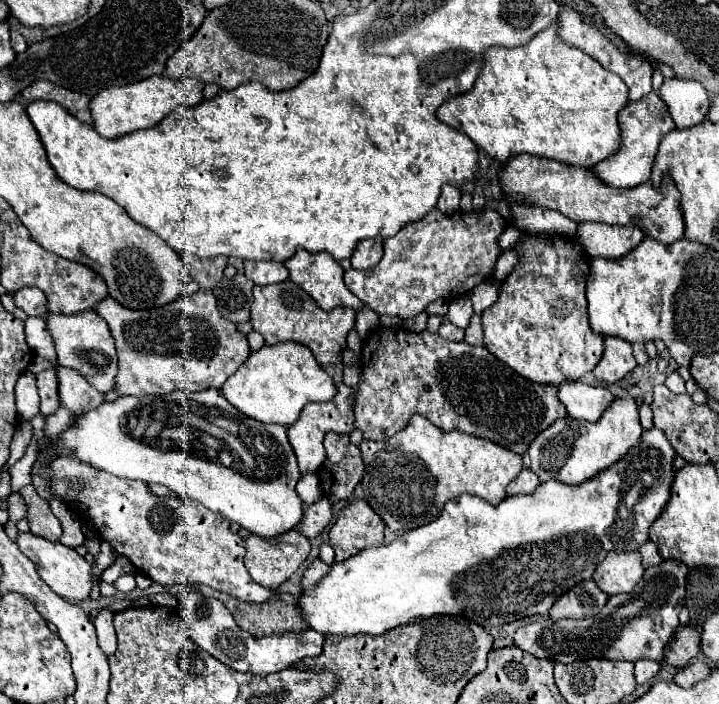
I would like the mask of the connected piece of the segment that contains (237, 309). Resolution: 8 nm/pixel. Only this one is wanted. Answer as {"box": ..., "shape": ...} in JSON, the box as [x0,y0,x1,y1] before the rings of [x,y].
{"box":[213,275,255,323],"shape":[[[235,275],[233,279],[221,279],[213,287],[213,295],[219,303],[219,313],[233,323],[249,321],[249,307],[253,303],[251,295],[253,285],[255,283],[251,283],[251,279],[247,279],[245,275]]]}

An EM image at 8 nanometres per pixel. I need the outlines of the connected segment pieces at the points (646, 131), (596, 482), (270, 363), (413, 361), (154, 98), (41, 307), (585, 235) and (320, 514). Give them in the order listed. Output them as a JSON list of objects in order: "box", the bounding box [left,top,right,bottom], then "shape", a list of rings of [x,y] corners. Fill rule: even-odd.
[{"box":[595,91,675,187],"shape":[[[651,91],[647,97],[629,103],[621,113],[619,113],[619,125],[621,125],[621,137],[623,137],[623,147],[609,159],[601,161],[595,165],[595,175],[611,185],[611,187],[635,187],[639,183],[645,183],[651,179],[653,163],[659,151],[661,139],[675,129],[675,121],[669,117],[671,113],[667,111],[663,99],[655,91]]]},{"box":[299,427,675,635],"shape":[[[653,427],[651,431],[643,431],[641,441],[623,459],[583,485],[569,487],[559,481],[545,481],[531,495],[505,497],[497,507],[475,495],[451,499],[435,521],[405,531],[403,539],[375,549],[363,549],[351,559],[335,563],[319,585],[299,597],[303,617],[309,627],[323,635],[383,635],[393,627],[409,623],[413,617],[463,615],[489,631],[515,619],[545,615],[563,591],[591,579],[597,561],[603,563],[609,551],[637,551],[649,539],[647,531],[669,499],[675,473],[671,467],[673,457],[673,447]],[[621,493],[629,493],[629,511]]]},{"box":[221,341,337,427],"shape":[[[285,341],[277,345],[263,345],[259,351],[253,351],[249,359],[223,383],[221,393],[247,417],[261,423],[279,423],[287,427],[299,417],[307,403],[329,401],[335,397],[337,389],[333,379],[315,361],[311,349]]]},{"box":[355,327,567,455],"shape":[[[381,327],[369,333],[369,337],[363,341],[363,349],[361,349],[361,379],[359,379],[359,389],[355,395],[355,429],[359,429],[363,433],[363,439],[389,439],[391,435],[395,435],[399,429],[405,427],[405,423],[409,421],[411,415],[425,415],[433,425],[437,425],[443,431],[465,431],[469,435],[477,435],[483,439],[489,439],[505,449],[511,449],[519,455],[523,455],[529,447],[529,443],[543,433],[543,429],[547,429],[551,423],[555,423],[555,419],[565,419],[567,417],[567,409],[563,407],[563,403],[559,403],[557,391],[553,385],[539,385],[539,383],[531,383],[527,379],[523,379],[521,375],[517,375],[515,371],[511,371],[505,363],[501,363],[497,357],[493,357],[485,347],[473,347],[465,341],[447,341],[443,339],[439,333],[431,333],[431,331],[421,331],[421,333],[413,333],[413,331],[405,331],[401,327]]]},{"box":[91,77,205,139],"shape":[[[149,77],[123,87],[107,87],[91,99],[91,113],[95,119],[95,129],[105,139],[117,139],[137,129],[149,129],[163,121],[171,111],[181,105],[199,105],[203,97],[205,83],[199,79],[169,79],[169,77]]]},{"box":[13,287,47,317],"shape":[[[23,287],[17,293],[13,293],[13,301],[17,307],[21,307],[27,315],[47,317],[47,297],[37,287]]]},{"box":[579,223,643,259],"shape":[[[579,223],[579,243],[591,257],[619,259],[633,251],[643,239],[643,231],[635,225],[605,225],[605,223]]]},{"box":[297,499,333,539],"shape":[[[321,499],[305,509],[305,515],[297,525],[297,531],[307,539],[315,539],[329,525],[331,517],[333,517],[333,511],[331,511],[329,499]]]}]

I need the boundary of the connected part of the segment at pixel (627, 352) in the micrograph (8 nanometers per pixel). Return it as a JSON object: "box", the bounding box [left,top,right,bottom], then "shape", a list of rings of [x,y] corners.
{"box":[593,337,637,385],"shape":[[[605,337],[605,353],[599,365],[593,369],[593,375],[599,383],[611,385],[621,381],[635,367],[637,363],[631,353],[631,343],[619,337]]]}

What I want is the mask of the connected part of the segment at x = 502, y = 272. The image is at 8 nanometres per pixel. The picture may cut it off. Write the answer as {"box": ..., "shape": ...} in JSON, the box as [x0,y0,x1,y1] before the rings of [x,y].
{"box":[493,249,517,281],"shape":[[[507,249],[505,253],[501,253],[501,255],[497,257],[497,261],[495,261],[493,279],[495,279],[495,281],[503,281],[503,279],[505,279],[505,277],[507,277],[507,275],[513,271],[515,263],[517,263],[517,259],[515,259],[513,249]]]}

